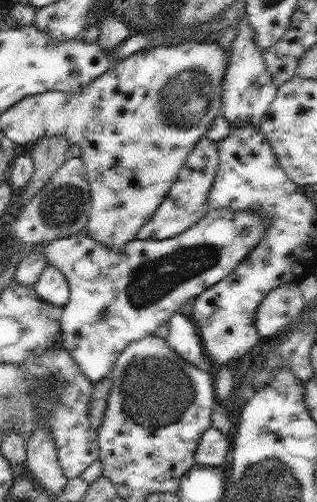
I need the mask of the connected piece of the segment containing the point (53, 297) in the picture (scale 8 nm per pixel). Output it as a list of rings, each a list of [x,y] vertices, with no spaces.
[[[45,266],[40,279],[31,287],[31,291],[41,297],[56,312],[68,303],[70,297],[66,276],[56,266]]]

